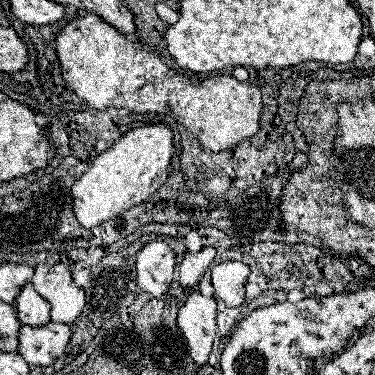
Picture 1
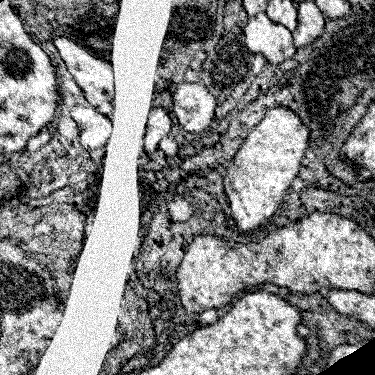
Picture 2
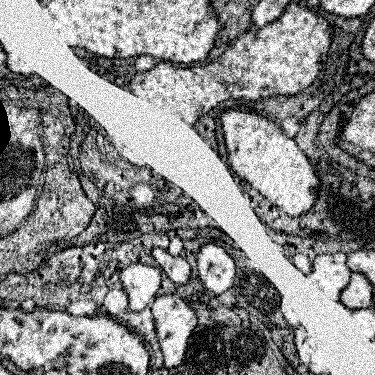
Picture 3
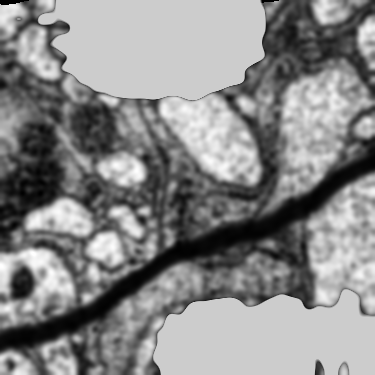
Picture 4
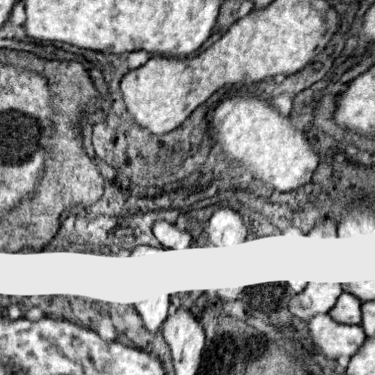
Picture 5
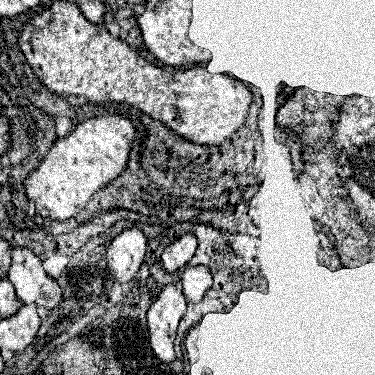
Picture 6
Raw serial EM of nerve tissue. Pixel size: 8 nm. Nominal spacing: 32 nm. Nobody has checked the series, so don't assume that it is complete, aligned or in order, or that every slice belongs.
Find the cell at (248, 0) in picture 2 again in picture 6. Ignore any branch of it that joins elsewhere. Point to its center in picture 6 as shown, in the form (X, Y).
(15, 334)

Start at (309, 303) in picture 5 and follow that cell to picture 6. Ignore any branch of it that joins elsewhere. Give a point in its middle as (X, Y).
(34, 287)

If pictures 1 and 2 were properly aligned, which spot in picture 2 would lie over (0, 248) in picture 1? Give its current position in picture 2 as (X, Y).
(329, 43)

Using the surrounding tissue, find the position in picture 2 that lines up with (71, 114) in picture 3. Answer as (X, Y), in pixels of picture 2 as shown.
(153, 314)

